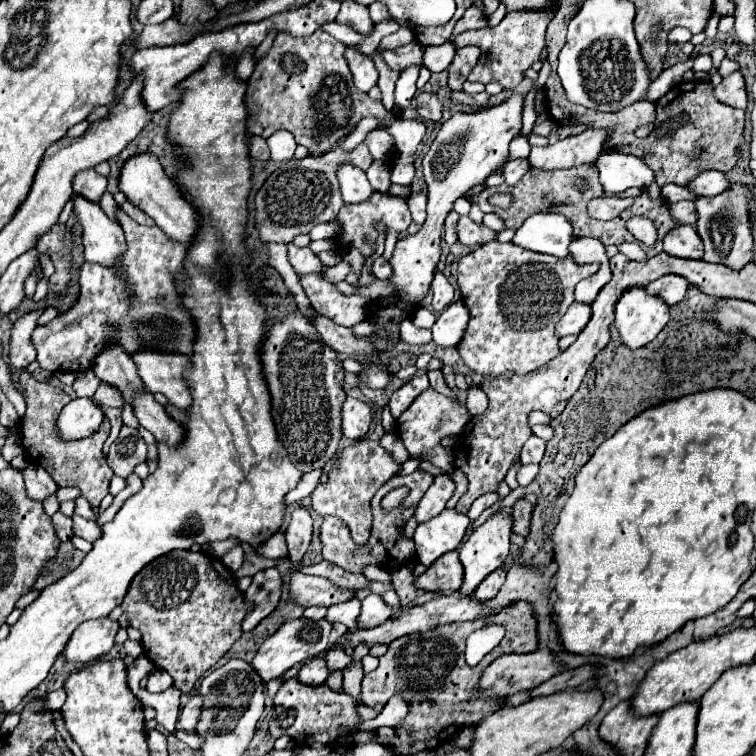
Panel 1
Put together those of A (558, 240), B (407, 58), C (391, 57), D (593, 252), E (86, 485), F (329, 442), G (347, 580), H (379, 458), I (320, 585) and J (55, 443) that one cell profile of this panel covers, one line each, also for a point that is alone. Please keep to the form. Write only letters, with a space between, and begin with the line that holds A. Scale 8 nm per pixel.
A
B C
D
E J
F
G
H
I

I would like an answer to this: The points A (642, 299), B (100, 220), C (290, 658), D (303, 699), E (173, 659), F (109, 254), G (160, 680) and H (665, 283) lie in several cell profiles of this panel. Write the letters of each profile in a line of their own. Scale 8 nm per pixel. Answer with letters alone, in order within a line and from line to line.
A
B F
C
D
E
G
H

